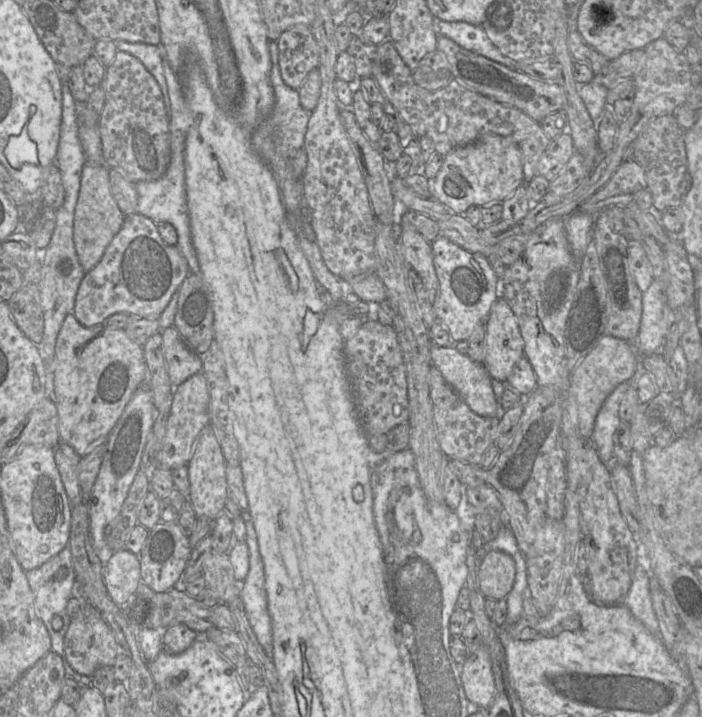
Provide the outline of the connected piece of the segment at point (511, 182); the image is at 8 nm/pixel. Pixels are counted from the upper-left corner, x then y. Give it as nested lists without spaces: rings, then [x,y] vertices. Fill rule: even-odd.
[[[488,133],[448,152],[437,174],[428,181],[430,196],[457,214],[472,205],[502,203],[524,182],[522,153],[511,137]]]

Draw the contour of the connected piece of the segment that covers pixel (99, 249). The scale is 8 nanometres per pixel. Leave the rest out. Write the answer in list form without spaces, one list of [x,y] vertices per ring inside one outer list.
[[[86,161],[81,173],[74,213],[73,240],[79,262],[85,272],[101,260],[105,249],[121,229],[125,217],[111,193],[108,169],[105,163]]]

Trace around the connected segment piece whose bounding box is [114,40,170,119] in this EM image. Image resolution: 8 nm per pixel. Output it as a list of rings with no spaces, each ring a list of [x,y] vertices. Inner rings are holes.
[[[115,40],[114,42],[117,50],[125,51],[138,58],[147,70],[154,76],[160,86],[169,119],[168,109],[170,107],[170,102],[163,69],[162,48],[159,45],[142,42],[128,42],[124,40]]]

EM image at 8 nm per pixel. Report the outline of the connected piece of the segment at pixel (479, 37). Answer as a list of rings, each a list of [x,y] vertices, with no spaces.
[[[434,17],[434,27],[439,35],[450,38],[462,48],[485,56],[512,70],[518,70],[518,62],[504,56],[481,25],[464,21],[448,22]]]

